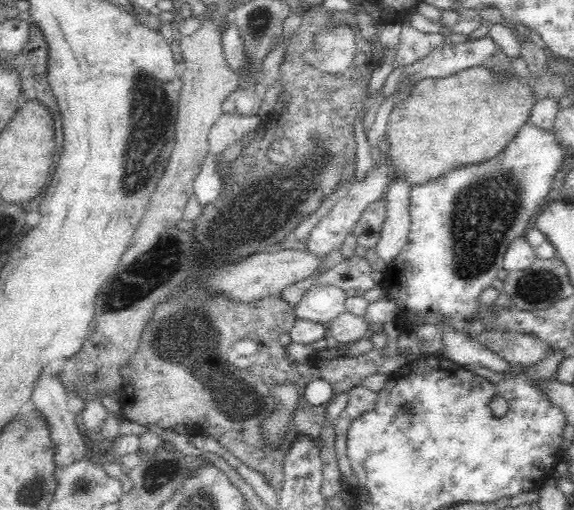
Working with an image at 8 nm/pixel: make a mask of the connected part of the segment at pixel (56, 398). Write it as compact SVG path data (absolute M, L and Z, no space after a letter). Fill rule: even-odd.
M42 370L36 384L34 384L34 390L32 390L32 396L30 396L30 402L40 408L46 421L49 422L50 429L52 429L54 443L58 447L57 450L57 470L56 478L59 478L59 472L63 469L65 464L80 460L80 458L88 455L87 442L85 436L78 430L76 422L74 422L74 414L68 411L68 395L67 387L62 383L62 377L60 372L54 372L54 370Z

